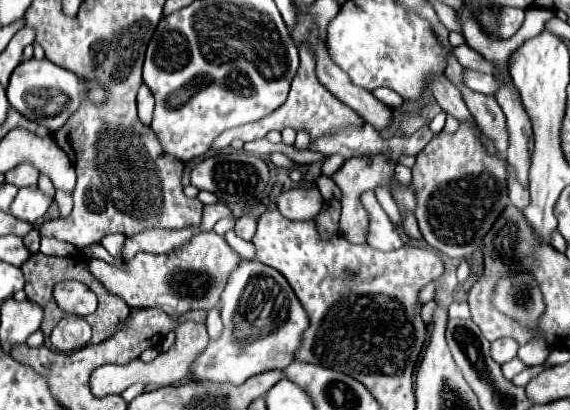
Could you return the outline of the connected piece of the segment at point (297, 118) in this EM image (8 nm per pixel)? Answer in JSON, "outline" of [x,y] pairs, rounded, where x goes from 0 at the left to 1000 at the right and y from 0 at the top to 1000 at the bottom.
{"outline":[[[526,107],[523,112],[523,132],[526,132],[526,166],[523,166],[523,180],[512,195],[509,229],[505,229],[502,249],[488,268],[481,268],[477,278],[470,278],[467,288],[456,288],[456,293],[439,298],[432,307],[418,307],[418,312],[407,312],[407,317],[396,317],[396,322],[382,327],[379,341],[375,341],[375,351],[372,351],[372,361],[379,361],[379,366],[400,361],[411,337],[421,337],[428,346],[453,341],[453,337],[463,337],[474,317],[495,322],[498,312],[516,312],[519,322],[533,317],[533,322],[544,327],[547,346],[558,341],[558,332],[579,332],[579,322],[593,322],[593,312],[611,312],[611,307],[635,312],[639,293],[618,263],[611,263],[607,254],[593,249],[589,234],[582,224],[575,224],[561,205],[561,195],[558,195],[558,185],[551,176],[551,166],[554,166],[554,156],[551,156],[551,127],[544,127],[544,117],[537,117],[537,107]]]}

